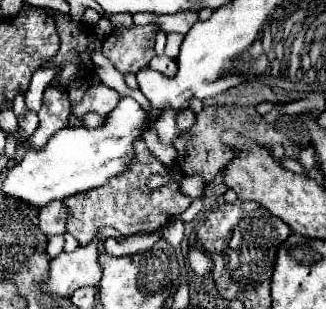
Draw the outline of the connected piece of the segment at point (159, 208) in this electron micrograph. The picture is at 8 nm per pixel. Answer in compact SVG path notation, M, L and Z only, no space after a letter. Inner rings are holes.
M137 144L134 148L134 159L121 175L109 179L109 183L105 183L103 187L95 187L87 193L71 195L65 199L65 205L71 215L67 219L67 233L71 233L79 241L79 245L81 245L81 241L83 241L83 245L89 245L91 239L95 237L95 231L103 225L115 227L121 235L159 231L171 217L181 215L193 201L191 197L187 197L179 191L177 183L169 183L161 189L147 187L149 175L165 173L165 171L167 171L165 165L161 165L145 146ZM81 227L91 227L91 229L81 229Z

